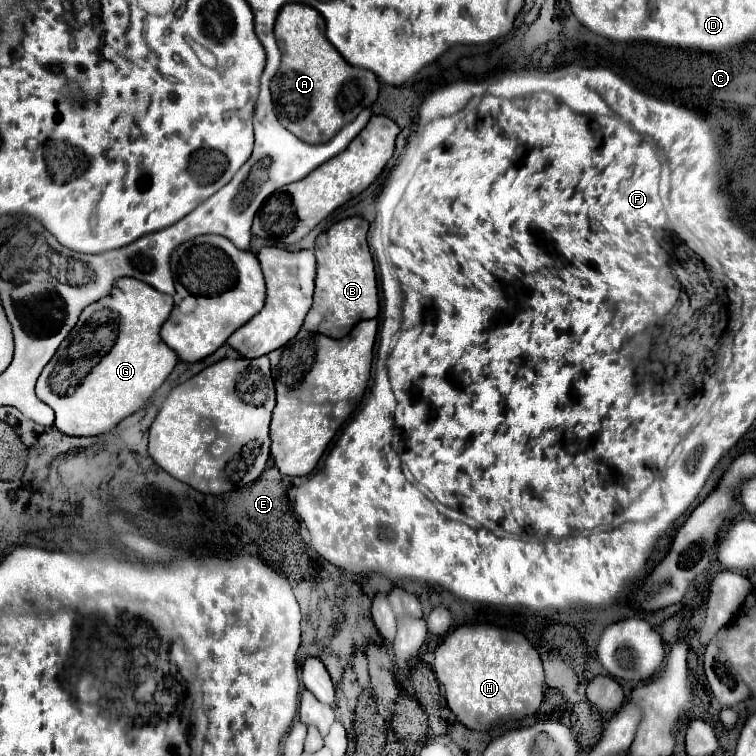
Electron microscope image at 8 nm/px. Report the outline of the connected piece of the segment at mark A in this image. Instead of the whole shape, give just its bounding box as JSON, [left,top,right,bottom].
[271,4,379,142]

